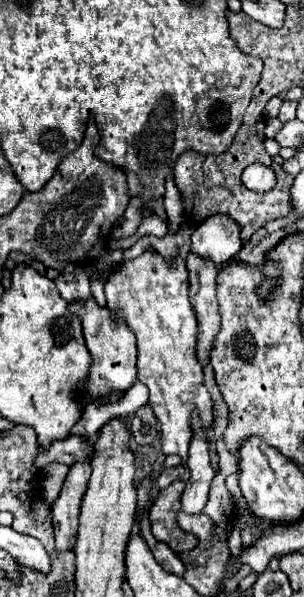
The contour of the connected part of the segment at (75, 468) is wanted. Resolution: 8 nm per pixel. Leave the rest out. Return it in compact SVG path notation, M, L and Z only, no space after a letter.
M89 460L71 464L67 478L63 482L63 488L57 496L57 500L53 502L53 512L51 512L53 514L53 528L55 528L57 548L61 548L61 550L71 548L75 542L81 500L87 490L89 476L91 476Z

